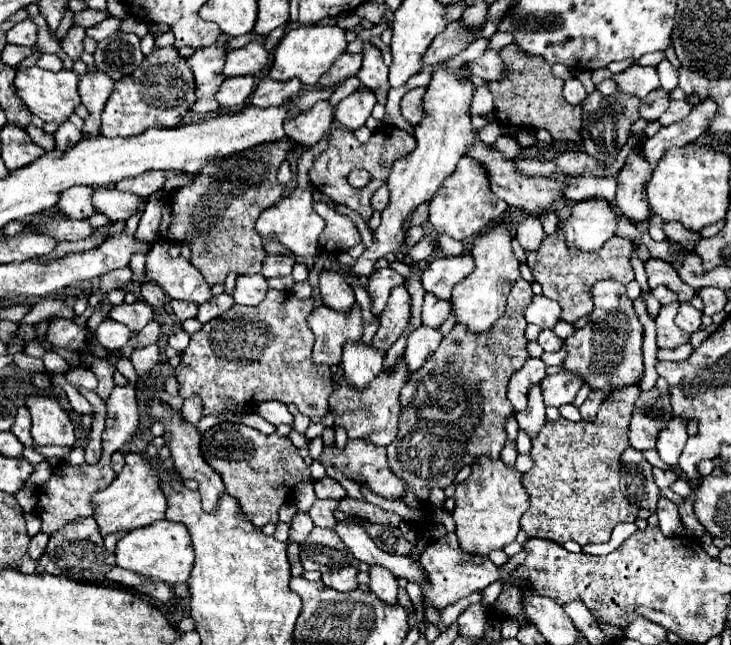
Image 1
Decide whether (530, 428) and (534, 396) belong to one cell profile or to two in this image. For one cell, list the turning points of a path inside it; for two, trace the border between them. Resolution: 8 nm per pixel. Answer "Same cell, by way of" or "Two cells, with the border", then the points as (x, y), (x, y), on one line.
Same cell, by way of (535, 412)

